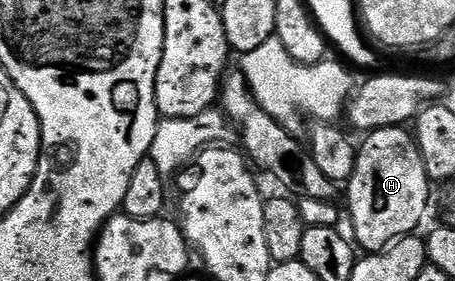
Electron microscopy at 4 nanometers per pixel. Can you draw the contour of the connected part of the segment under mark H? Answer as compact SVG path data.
M403 127L381 128L370 132L370 134L368 134L364 139L367 140L365 140L364 143L360 142L357 147L359 156L357 157L357 165L353 169L353 177L348 179L345 184L345 199L347 195L347 211L351 214L351 227L355 230L355 235L353 234L354 242L358 244L360 248L363 246L364 248L362 250L364 252L374 253L377 251L382 251L385 247L391 246L396 239L402 239L403 236L418 232L420 230L418 228L419 222L426 217L427 206L431 203L431 190L433 190L433 184L431 182L431 178L429 178L429 176L425 173L425 161L419 152L419 144L416 143L415 136L410 130L404 129Z

